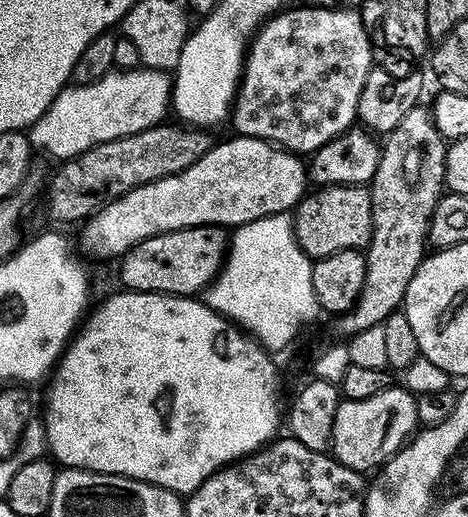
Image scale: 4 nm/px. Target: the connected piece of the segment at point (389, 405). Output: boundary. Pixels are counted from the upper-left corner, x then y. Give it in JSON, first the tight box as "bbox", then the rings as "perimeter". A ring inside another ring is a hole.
{"bbox":[331,387,420,475],"perimeter":[[[402,387],[386,389],[369,399],[340,400],[331,432],[331,456],[364,475],[378,470],[420,428],[419,405],[415,401],[418,401],[416,394]]]}

